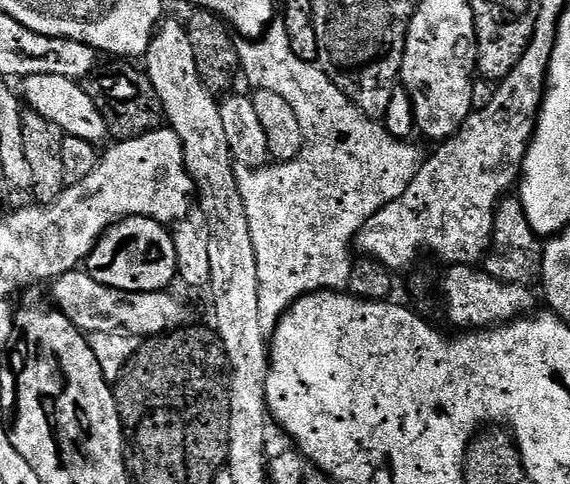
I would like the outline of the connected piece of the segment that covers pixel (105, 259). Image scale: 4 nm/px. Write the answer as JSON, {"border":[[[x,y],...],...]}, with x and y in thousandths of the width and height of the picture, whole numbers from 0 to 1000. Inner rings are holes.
{"border":[[[230,444],[225,452],[211,452],[170,498],[170,506],[149,537],[149,558],[163,572],[163,581],[191,597],[233,605],[291,603],[298,595],[293,591],[311,576],[311,514],[304,514],[300,477],[288,463],[261,448]]]}

